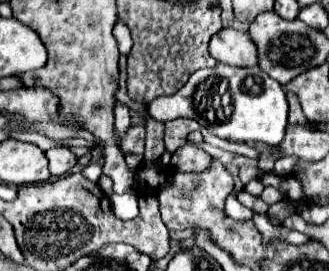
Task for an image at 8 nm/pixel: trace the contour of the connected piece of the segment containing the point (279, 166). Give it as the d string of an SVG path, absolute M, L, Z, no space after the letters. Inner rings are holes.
M294 156L280 158L276 161L273 172L279 176L288 175L292 172L297 160L298 158Z

